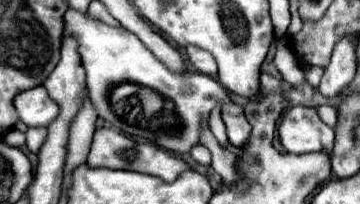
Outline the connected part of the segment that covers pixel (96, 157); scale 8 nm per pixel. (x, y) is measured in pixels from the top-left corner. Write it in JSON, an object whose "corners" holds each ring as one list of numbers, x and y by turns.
{"corners":[[96,129,94,133,94,141,90,147,90,155,88,155,88,167,106,167,106,169,126,169,126,171,138,171,138,173,146,173,146,175,154,175,160,177,164,181,174,181,182,171,188,169,188,165,180,159,174,157,154,145,146,145,146,143,136,143,132,139,128,139,122,133,116,133,112,129]]}

